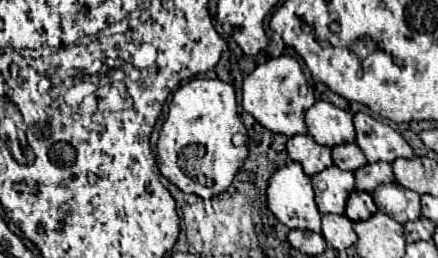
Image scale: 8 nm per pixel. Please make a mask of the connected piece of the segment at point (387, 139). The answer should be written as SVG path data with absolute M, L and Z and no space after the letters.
M356 113L354 127L356 127L356 143L366 155L368 163L376 161L392 163L398 157L414 159L412 147L388 123L378 121L366 113Z

